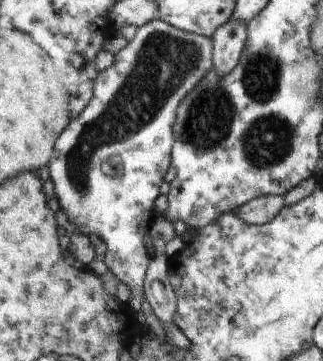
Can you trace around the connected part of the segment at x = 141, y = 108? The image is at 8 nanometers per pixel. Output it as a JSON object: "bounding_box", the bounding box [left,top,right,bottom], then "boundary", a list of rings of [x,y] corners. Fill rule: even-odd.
{"bounding_box":[49,20,213,311],"boundary":[[[152,20],[142,25],[136,31],[136,35],[127,43],[127,45],[118,51],[114,56],[114,62],[107,69],[98,72],[93,85],[93,96],[90,103],[80,112],[78,117],[69,121],[68,127],[60,133],[57,139],[56,151],[49,161],[50,180],[54,185],[54,193],[58,199],[60,209],[68,213],[70,221],[76,225],[78,234],[85,236],[97,235],[106,243],[106,253],[104,259],[101,259],[119,281],[124,283],[131,291],[128,305],[135,311],[140,310],[142,299],[144,299],[143,285],[150,263],[151,257],[144,246],[144,237],[149,233],[150,221],[154,216],[154,201],[160,195],[160,185],[164,183],[164,176],[168,167],[171,165],[172,146],[174,143],[174,121],[176,121],[176,111],[180,101],[206,77],[206,73],[213,68],[213,47],[212,39],[200,34],[185,32],[168,25],[164,20]]]}

